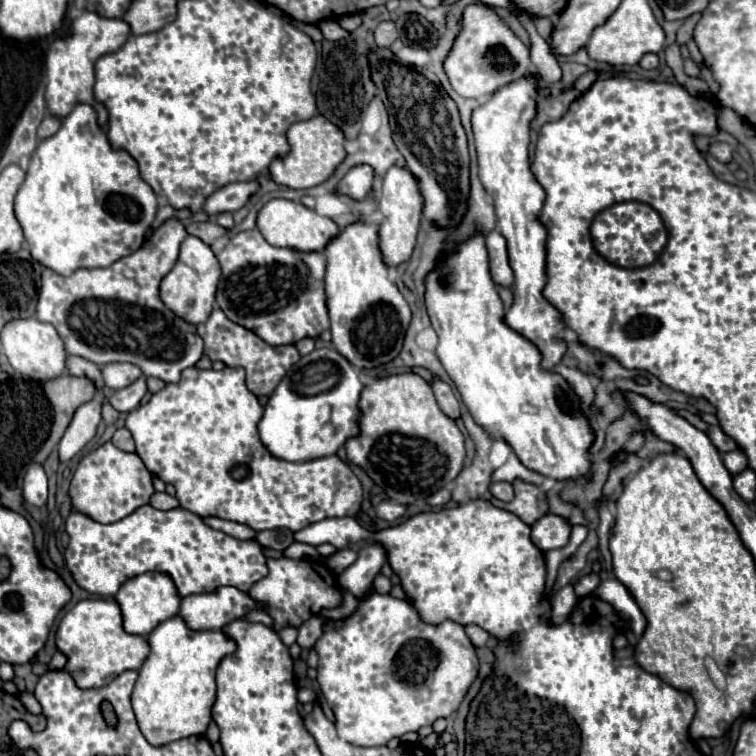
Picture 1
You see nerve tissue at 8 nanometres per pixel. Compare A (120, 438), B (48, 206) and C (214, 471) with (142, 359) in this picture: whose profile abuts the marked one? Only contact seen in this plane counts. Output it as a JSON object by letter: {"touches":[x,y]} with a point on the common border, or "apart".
{"A":"apart","B":{"touches":[98,267]},"C":{"touches":[180,375]}}

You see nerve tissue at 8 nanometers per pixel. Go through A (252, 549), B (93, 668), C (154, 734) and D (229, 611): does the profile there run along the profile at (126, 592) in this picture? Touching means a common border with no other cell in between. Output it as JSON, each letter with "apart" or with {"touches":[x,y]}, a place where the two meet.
{"A":{"touches":[149,572]},"B":{"touches":[122,621]},"C":{"touches":[160,622]},"D":{"touches":[179,606]}}

